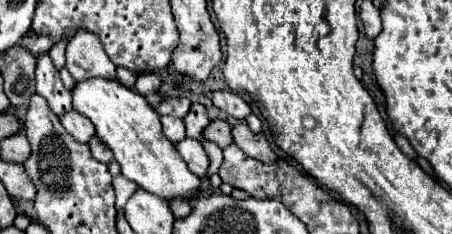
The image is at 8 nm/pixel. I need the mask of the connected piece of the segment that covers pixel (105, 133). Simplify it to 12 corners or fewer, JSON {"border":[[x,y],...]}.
{"border":[[117,79],[71,89],[121,173],[163,199],[199,177],[143,95]]}

